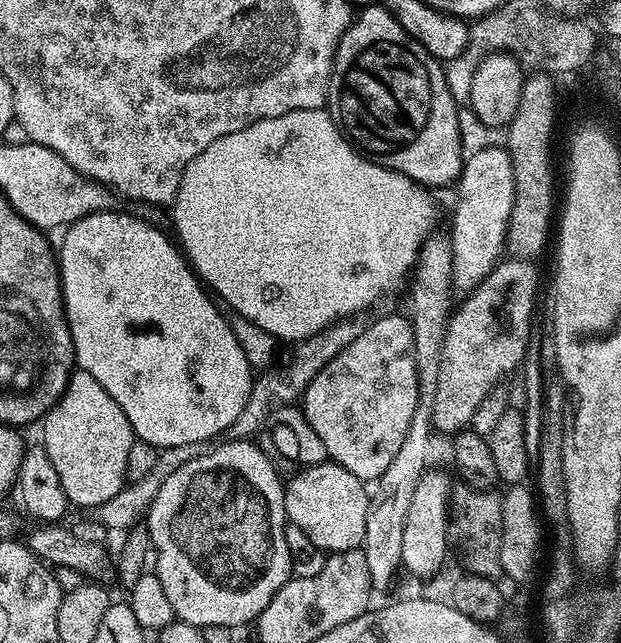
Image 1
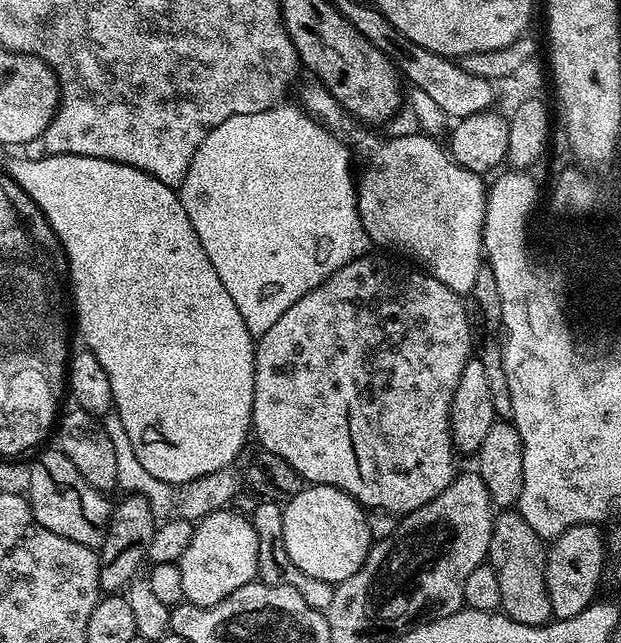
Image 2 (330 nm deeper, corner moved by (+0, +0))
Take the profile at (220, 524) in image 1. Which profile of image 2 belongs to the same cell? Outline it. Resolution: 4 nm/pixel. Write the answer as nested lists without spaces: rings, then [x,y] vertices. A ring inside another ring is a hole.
[[[233,510],[212,512],[193,527],[190,544],[178,561],[182,570],[182,590],[184,600],[203,608],[213,608],[218,602],[225,600],[234,590],[253,583],[257,579],[258,566],[258,534],[254,534],[251,519],[241,516]]]

